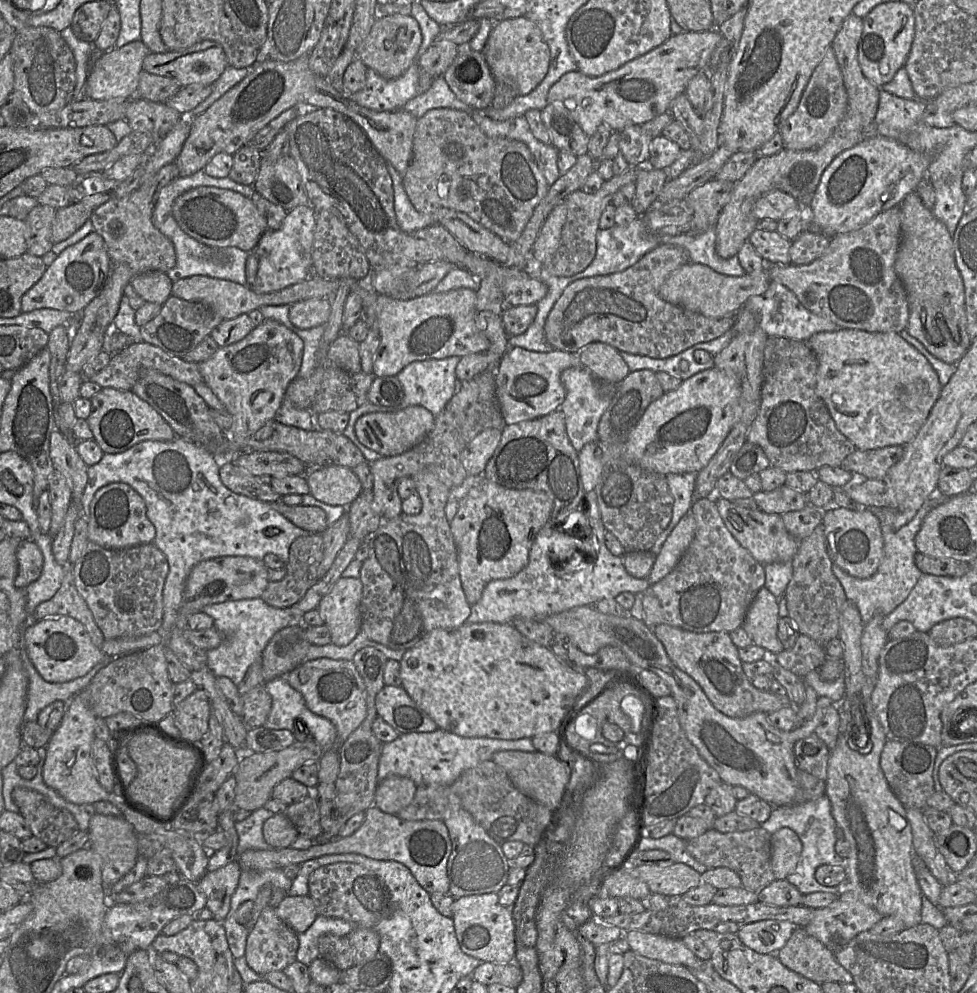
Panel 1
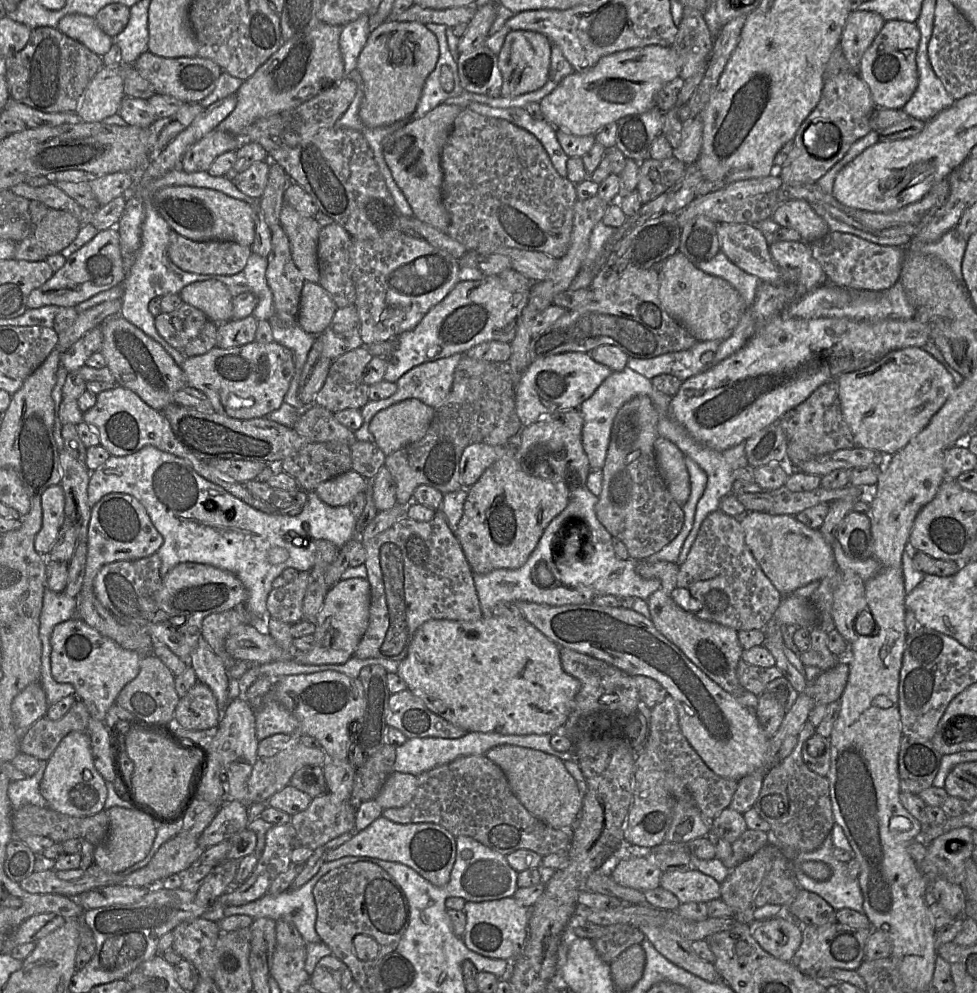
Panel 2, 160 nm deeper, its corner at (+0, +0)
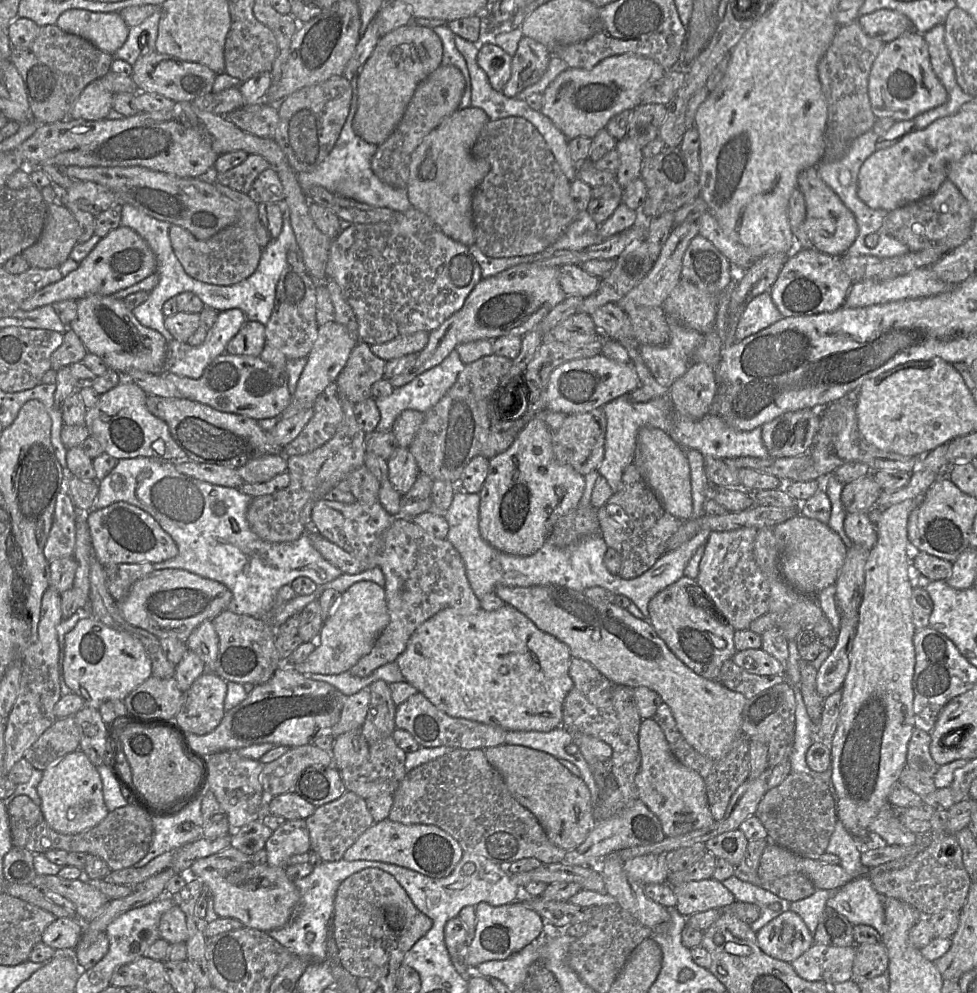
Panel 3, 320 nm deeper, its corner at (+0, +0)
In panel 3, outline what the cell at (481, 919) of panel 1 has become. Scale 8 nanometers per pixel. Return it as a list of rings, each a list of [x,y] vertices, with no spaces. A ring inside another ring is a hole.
[[[520,900],[501,906],[480,902],[474,908],[477,924],[475,934],[468,943],[466,963],[469,968],[491,960],[503,960],[518,952],[540,935],[546,923],[537,912]]]

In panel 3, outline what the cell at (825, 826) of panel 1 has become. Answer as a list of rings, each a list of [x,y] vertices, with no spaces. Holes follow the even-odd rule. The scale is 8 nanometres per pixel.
[[[860,876],[834,890],[827,906],[845,916],[853,926],[869,925],[882,935],[885,898],[875,890],[869,877]]]

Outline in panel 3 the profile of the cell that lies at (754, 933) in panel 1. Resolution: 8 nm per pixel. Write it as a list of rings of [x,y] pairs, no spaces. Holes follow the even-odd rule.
[[[788,910],[772,919],[756,933],[760,949],[767,955],[792,963],[814,943],[803,919]]]

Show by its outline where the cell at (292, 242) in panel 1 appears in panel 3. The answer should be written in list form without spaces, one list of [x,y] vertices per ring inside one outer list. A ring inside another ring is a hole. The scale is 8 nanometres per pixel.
[[[240,309],[218,312],[216,322],[210,328],[204,342],[191,346],[187,342],[172,339],[167,344],[167,358],[163,372],[197,379],[206,367],[219,355],[226,353],[228,342],[247,321]]]

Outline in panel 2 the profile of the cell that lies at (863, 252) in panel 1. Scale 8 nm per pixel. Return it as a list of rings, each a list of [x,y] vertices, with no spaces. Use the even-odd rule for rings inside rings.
[[[719,223],[717,235],[720,250],[733,264],[761,281],[780,283],[780,269],[769,251],[770,238],[756,225]]]

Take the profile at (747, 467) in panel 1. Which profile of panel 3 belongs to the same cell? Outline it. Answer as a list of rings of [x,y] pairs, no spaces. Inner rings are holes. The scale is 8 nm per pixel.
[[[800,409],[764,424],[761,436],[770,457],[796,457],[813,447],[819,425],[819,409]]]

